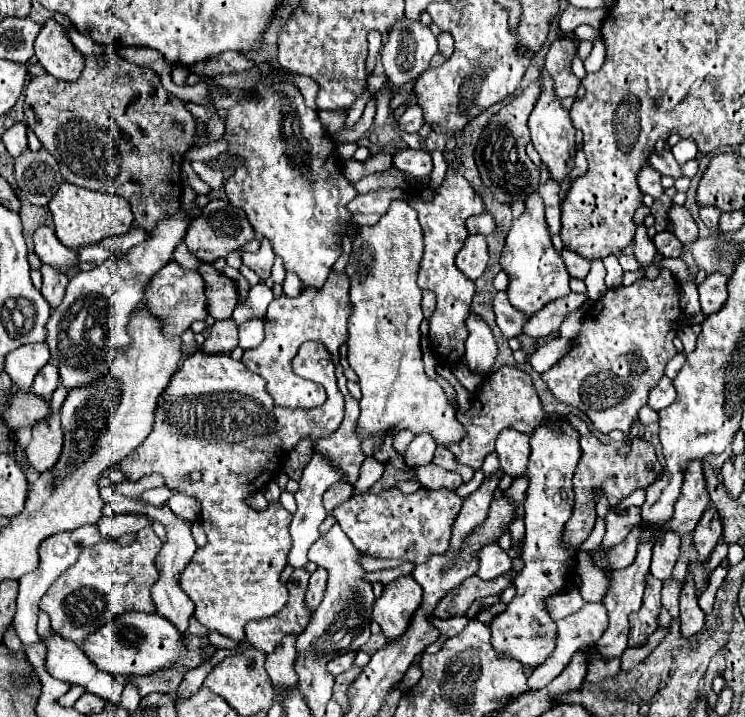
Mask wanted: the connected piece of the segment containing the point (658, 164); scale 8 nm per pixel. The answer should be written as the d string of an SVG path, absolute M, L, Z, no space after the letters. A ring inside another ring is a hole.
M662 150L662 152L652 152L650 158L648 158L648 164L660 172L662 176L670 176L674 180L678 180L682 176L682 168L680 164L674 160L672 152L670 150Z

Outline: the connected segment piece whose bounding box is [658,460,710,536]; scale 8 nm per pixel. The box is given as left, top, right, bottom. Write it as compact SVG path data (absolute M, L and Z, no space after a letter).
M692 460L686 468L678 502L674 504L674 518L662 528L662 532L658 536L662 536L666 530L674 530L680 536L694 532L694 526L698 524L698 520L704 514L704 510L708 508L708 504L710 504L710 498L708 498L708 490L706 490L702 460Z

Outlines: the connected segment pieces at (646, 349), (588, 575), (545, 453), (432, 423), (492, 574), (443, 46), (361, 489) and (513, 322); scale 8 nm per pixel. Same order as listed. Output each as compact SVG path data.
M662 268L654 280L638 278L632 286L610 288L598 302L594 302L592 310L582 322L580 334L572 340L570 352L562 360L558 360L550 370L546 370L542 374L542 380L548 384L548 388L554 392L558 400L582 410L592 420L598 432L610 434L612 430L620 430L628 434L634 426L638 410L648 400L648 392L664 376L664 368L672 360L672 356L676 356L672 340L678 332L680 314L682 308L678 284L672 272L666 268Z
M586 552L578 554L578 564L580 564L578 574L582 578L580 594L582 594L584 602L602 602L608 592L608 578L604 576L602 570L592 566Z
M558 414L558 418L562 418L562 430L550 430L550 422L546 422L546 426L538 426L538 430L534 430L534 434L530 436L532 454L526 472L530 486L524 500L524 570L514 580L514 600L504 612L492 618L492 646L496 648L496 652L500 656L508 654L530 668L540 666L552 654L556 644L556 624L544 610L544 600L566 586L576 564L576 548L562 548L560 536L564 524L572 516L572 476L576 472L578 458L582 456L582 448L578 442L578 432L570 426L566 416Z
M394 200L390 210L380 218L374 226L360 226L358 238L352 240L352 254L346 266L346 274L350 276L350 302L352 302L352 316L348 320L348 362L352 370L360 378L362 400L360 400L360 418L358 418L358 436L362 438L364 454L372 454L374 438L382 438L386 430L398 432L408 428L414 434L430 432L438 446L450 446L452 442L460 442L466 438L466 430L456 418L456 410L450 406L444 390L438 382L428 380L422 366L422 350L420 350L420 322L422 316L422 290L416 284L420 260L424 254L422 242L422 228L418 224L418 214L406 202Z
M498 544L484 546L478 552L478 560L480 560L480 568L476 574L482 580L494 580L512 568L512 558Z
M442 32L442 34L438 36L438 42L440 42L440 54L448 60L448 58L452 56L452 50L454 50L454 40L452 40L452 36L450 36L448 32Z
M366 456L364 462L362 462L362 472L358 476L358 482L354 484L354 494L352 496L358 496L358 494L368 492L380 480L382 472L384 472L384 464L380 464L372 456Z
M496 292L494 312L496 312L496 324L506 338L516 338L528 320L528 316L524 316L520 310L516 310L510 304L506 292Z

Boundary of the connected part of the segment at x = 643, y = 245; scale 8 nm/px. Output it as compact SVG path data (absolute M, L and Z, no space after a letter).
M640 224L636 226L636 234L634 234L634 256L640 262L640 266L652 264L656 254L656 246L652 244L652 240L646 234L646 226Z

